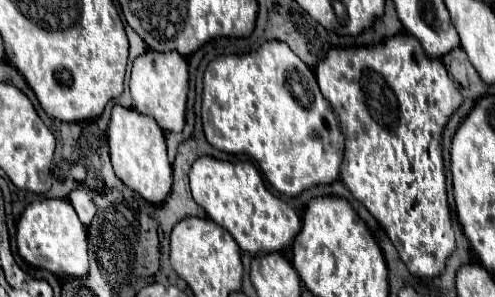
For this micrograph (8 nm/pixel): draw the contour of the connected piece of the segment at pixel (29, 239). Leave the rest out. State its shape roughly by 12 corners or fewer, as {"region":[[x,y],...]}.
{"region":[[43,198],[17,222],[25,262],[85,276],[87,230],[63,198]]}

